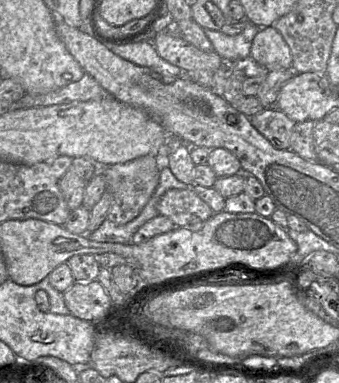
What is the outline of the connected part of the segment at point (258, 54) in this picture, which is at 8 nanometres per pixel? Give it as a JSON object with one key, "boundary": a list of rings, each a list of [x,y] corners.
{"boundary":[[[259,27],[252,41],[250,59],[269,72],[292,68],[292,56],[288,44],[273,27]]]}

